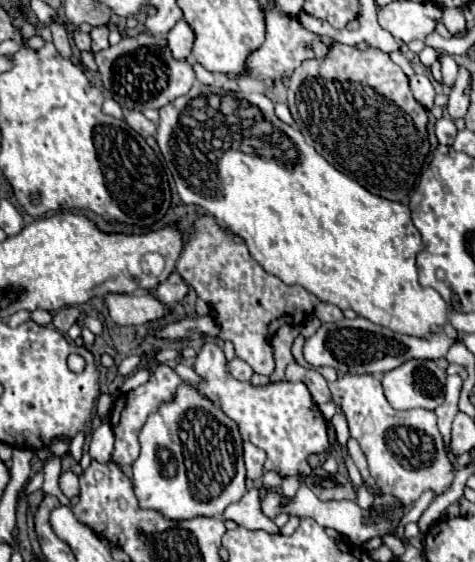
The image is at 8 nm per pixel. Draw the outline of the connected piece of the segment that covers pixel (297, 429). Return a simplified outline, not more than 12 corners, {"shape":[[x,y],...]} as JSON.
{"shape":[[204,342],[198,384],[244,440],[264,470],[310,474],[308,454],[330,442],[302,382],[232,380],[224,352]]}

